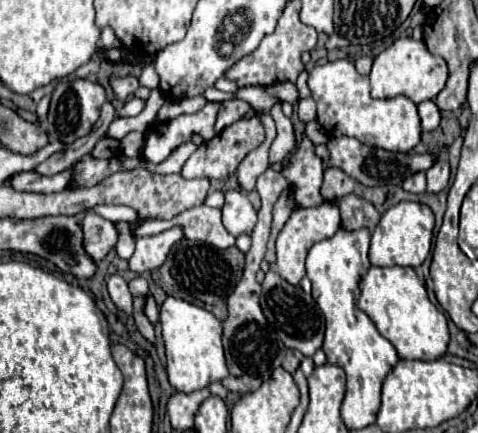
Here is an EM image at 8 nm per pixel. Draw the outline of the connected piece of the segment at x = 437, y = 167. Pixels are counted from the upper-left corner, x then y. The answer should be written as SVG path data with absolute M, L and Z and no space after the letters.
M439 160L427 170L427 192L443 192L449 186L449 162Z

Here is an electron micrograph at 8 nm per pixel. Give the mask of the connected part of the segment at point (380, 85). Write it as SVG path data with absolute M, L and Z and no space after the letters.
M401 38L383 50L371 70L371 96L373 98L393 98L393 96L407 96L415 104L425 100L433 100L447 82L447 72L443 62L439 62L425 46L425 42L413 38Z

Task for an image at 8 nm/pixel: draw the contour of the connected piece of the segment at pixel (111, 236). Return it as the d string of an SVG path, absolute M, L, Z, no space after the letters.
M87 212L83 218L83 248L87 256L95 262L103 260L107 252L117 244L115 224L101 218L99 214Z

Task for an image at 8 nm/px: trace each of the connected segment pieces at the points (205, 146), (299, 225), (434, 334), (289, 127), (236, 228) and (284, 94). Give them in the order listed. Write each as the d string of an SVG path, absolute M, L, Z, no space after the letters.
M259 112L255 118L251 120L237 120L235 124L227 126L221 134L217 134L213 140L209 142L203 142L197 152L185 162L183 170L181 170L181 176L183 178L217 178L217 180L223 180L227 178L229 174L233 174L239 166L239 162L251 152L255 150L261 142L265 140L265 128L263 124L259 122Z
M325 202L315 208L295 208L293 214L289 216L287 224L283 226L283 230L277 236L277 262L275 262L273 270L281 278L285 278L289 284L299 284L299 280L305 276L305 258L307 258L309 248L313 244L333 236L339 230L339 224L341 224L339 208L331 202Z
M371 266L361 278L359 308L373 320L379 334L387 338L399 358L405 360L437 360L445 356L449 344L449 328L445 314L429 300L425 284L413 268L375 268Z
M273 106L271 116L277 124L277 138L271 144L271 152L269 152L269 164L275 162L283 162L297 146L297 138L295 138L295 130L291 120L281 112L281 106Z
M229 190L225 192L225 206L223 206L223 224L233 236L253 234L257 224L257 212L247 200L247 192L243 190Z
M273 84L273 88L267 88L273 96L277 96L279 100L287 100L291 104L295 104L299 100L299 94L297 94L297 88L295 84Z

